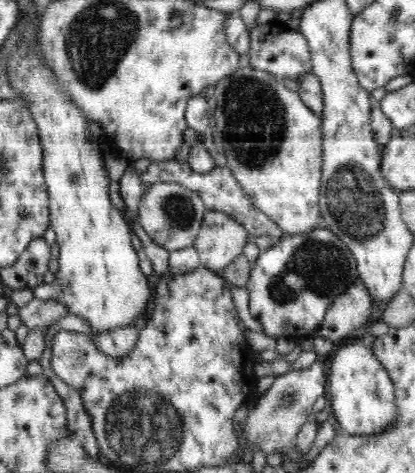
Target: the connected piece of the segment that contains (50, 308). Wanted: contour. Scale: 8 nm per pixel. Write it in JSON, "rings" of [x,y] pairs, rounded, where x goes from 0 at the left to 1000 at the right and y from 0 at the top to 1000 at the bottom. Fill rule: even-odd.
{"rings":[[[77,628],[63,647],[46,649],[39,658],[72,702],[82,698],[108,702],[123,685],[164,664],[164,653],[159,645],[149,645],[149,636],[104,636],[87,628]]]}

